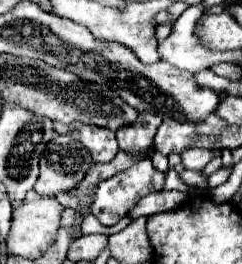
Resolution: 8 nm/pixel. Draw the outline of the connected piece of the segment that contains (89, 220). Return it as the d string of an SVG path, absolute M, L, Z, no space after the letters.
M85 213L81 225L81 232L84 235L89 234L107 234L108 236L116 234L126 228L132 220L125 216L117 224L111 227L105 227L97 220L92 213Z

